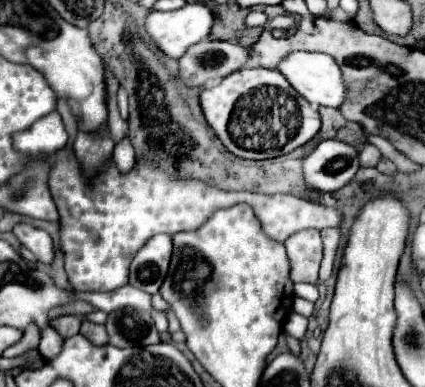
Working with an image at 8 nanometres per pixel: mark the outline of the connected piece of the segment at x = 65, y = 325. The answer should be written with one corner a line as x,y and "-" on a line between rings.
62,316
56,319
50,319
47,323
63,338
78,334
81,324
75,316

